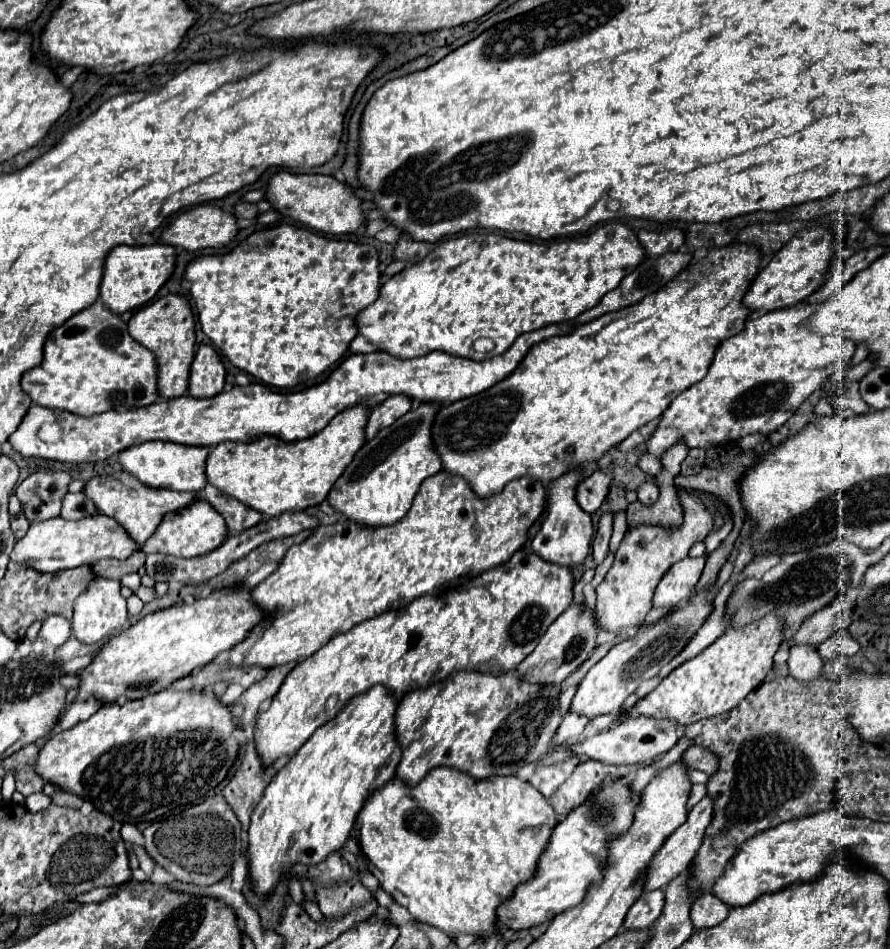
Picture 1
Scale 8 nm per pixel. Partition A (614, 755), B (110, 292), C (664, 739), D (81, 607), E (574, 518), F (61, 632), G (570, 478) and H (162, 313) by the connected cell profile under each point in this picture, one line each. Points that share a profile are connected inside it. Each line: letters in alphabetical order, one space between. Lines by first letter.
A C
B
D
E G
F
H

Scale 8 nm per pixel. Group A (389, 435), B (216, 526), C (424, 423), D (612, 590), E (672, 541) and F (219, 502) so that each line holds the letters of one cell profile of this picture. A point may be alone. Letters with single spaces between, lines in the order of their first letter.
A C
B
D E
F

